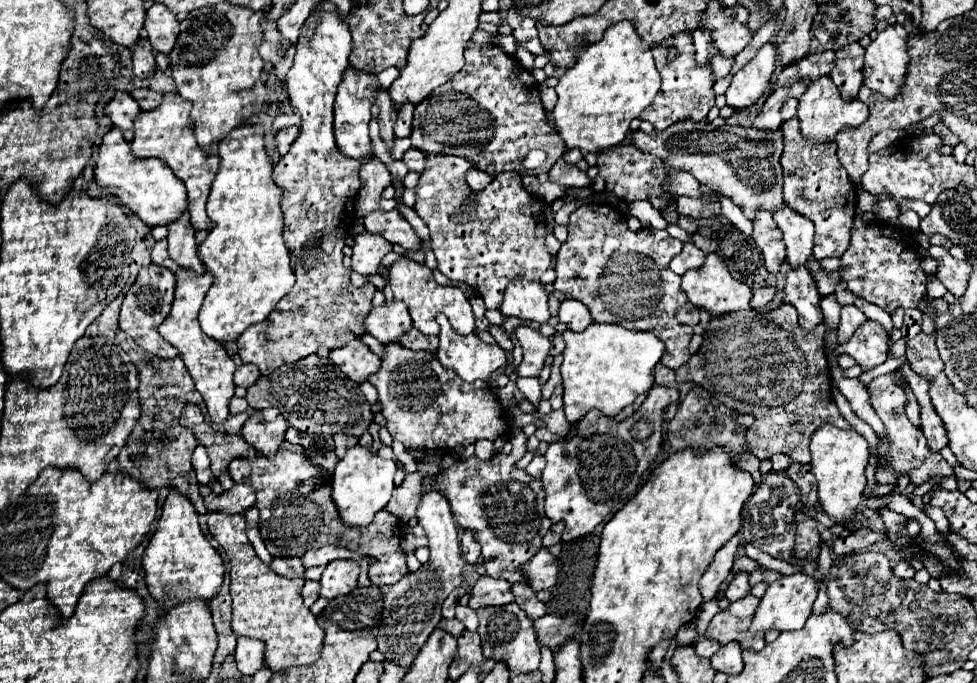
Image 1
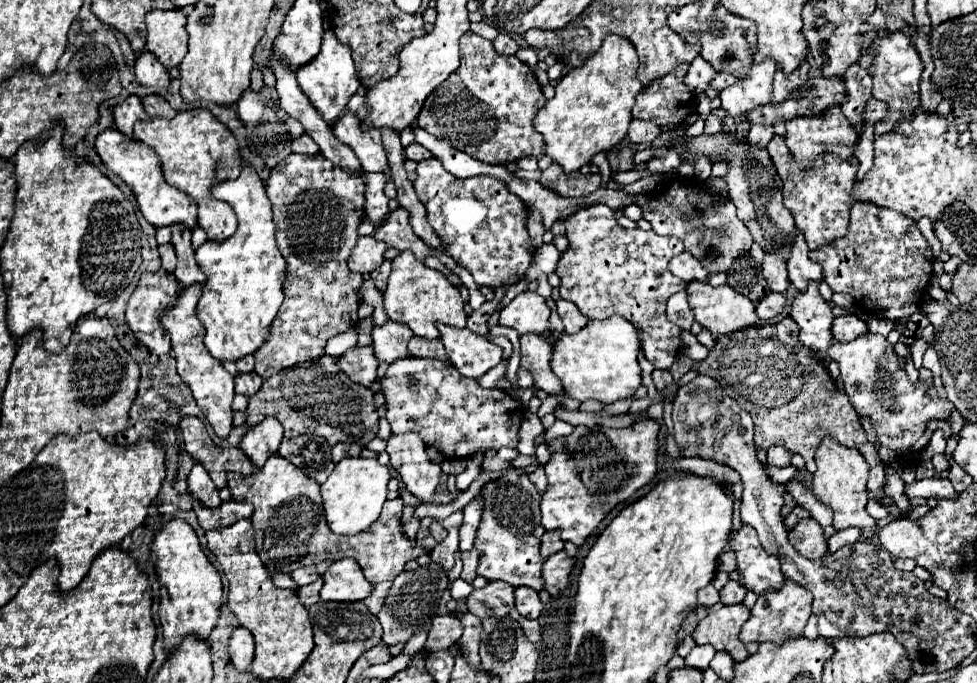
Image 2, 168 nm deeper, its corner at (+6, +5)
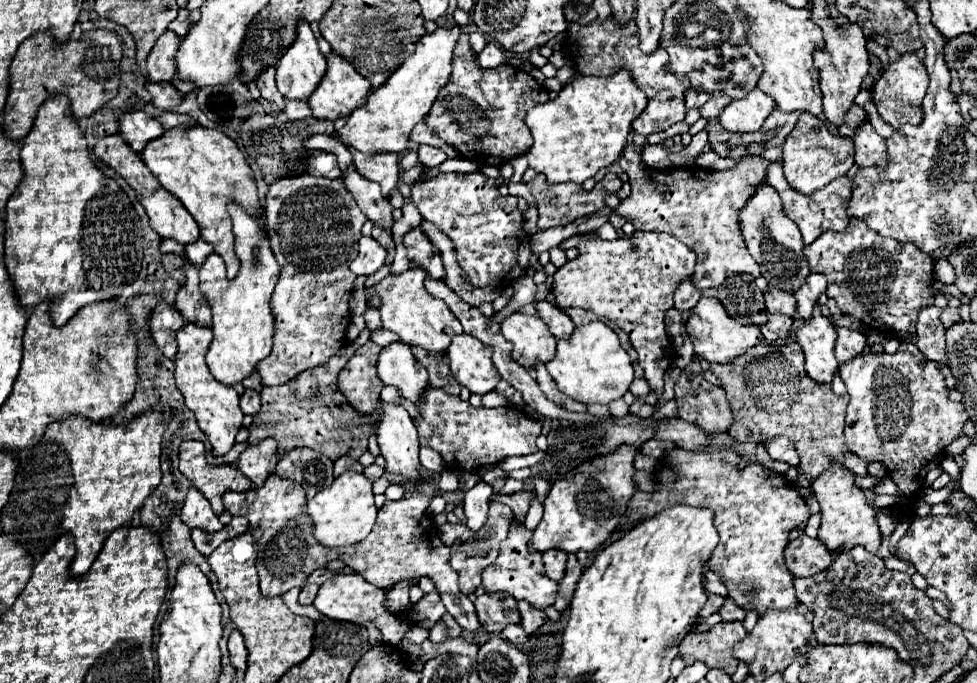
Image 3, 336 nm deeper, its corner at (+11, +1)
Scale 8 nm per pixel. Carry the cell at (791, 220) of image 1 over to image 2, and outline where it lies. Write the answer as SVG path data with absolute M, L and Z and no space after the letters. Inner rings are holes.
M797 231L797 239L791 247L791 257L787 261L787 269L789 269L789 279L795 285L797 291L805 291L809 281L823 281L823 269L821 265L817 265L815 261L809 259L809 247L801 235L801 231Z

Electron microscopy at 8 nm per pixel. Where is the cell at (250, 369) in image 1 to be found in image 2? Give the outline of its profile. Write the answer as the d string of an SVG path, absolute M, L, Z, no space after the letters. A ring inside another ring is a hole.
M245 373L245 375L237 375L235 377L235 393L241 393L245 397L255 395L261 389L263 379L257 373Z

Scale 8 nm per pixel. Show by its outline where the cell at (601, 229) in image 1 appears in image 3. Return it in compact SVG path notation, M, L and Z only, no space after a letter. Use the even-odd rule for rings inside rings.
M592 231L592 233L584 233L584 237L586 239L576 245L580 255L554 273L552 293L556 297L556 303L562 309L570 309L570 307L588 309L596 313L600 319L608 319L614 325L618 325L628 335L632 347L636 349L638 365L644 369L644 377L650 383L650 389L656 391L658 397L662 397L664 391L662 377L674 359L674 347L666 335L664 313L674 305L672 297L678 283L694 273L696 253L668 233L634 231L630 237L616 237L612 241L604 241L596 235L596 231Z

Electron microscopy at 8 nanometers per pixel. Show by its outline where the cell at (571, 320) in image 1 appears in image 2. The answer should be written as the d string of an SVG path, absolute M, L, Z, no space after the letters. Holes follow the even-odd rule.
M559 299L557 301L557 313L563 321L563 331L565 333L577 333L587 325L587 317L581 315L581 311L577 311L577 307L573 307L569 301Z

